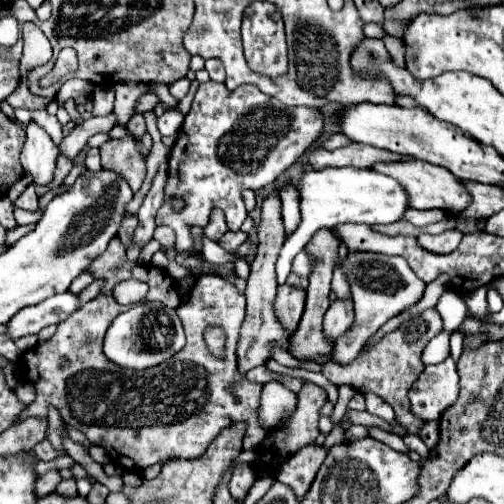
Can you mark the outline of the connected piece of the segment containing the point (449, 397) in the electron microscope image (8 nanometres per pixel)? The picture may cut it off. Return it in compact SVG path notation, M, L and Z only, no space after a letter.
M447 357L443 363L427 365L409 391L411 411L425 421L441 419L441 413L457 401L459 376L455 361Z

